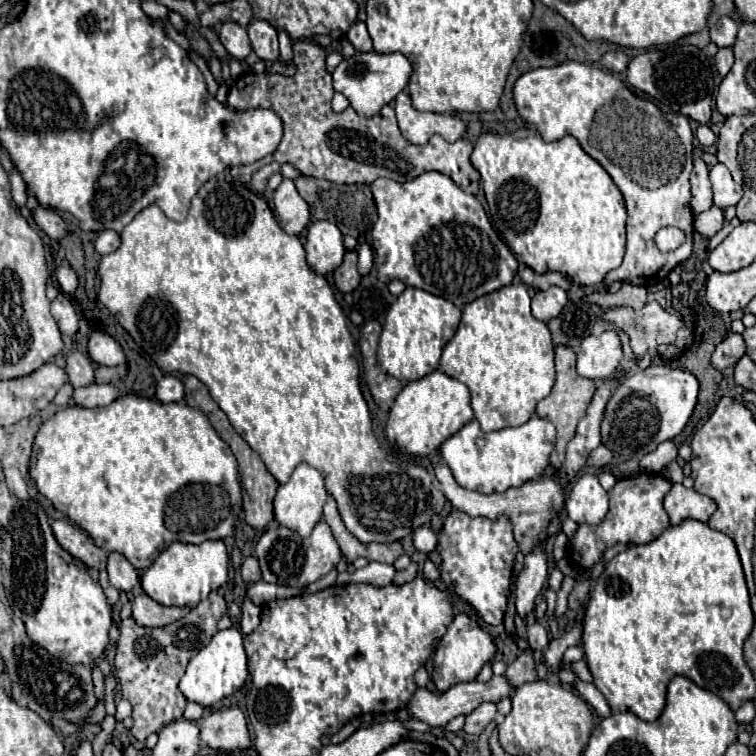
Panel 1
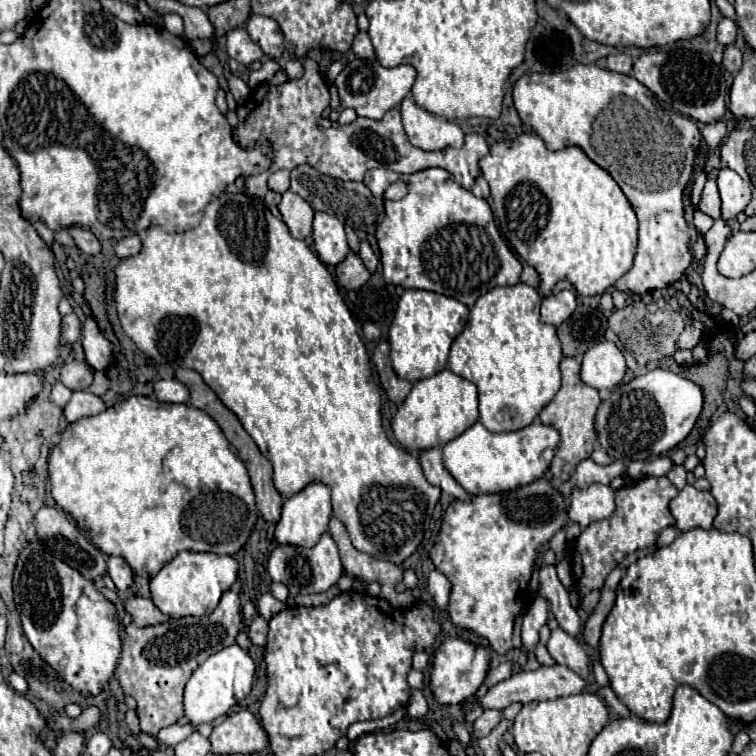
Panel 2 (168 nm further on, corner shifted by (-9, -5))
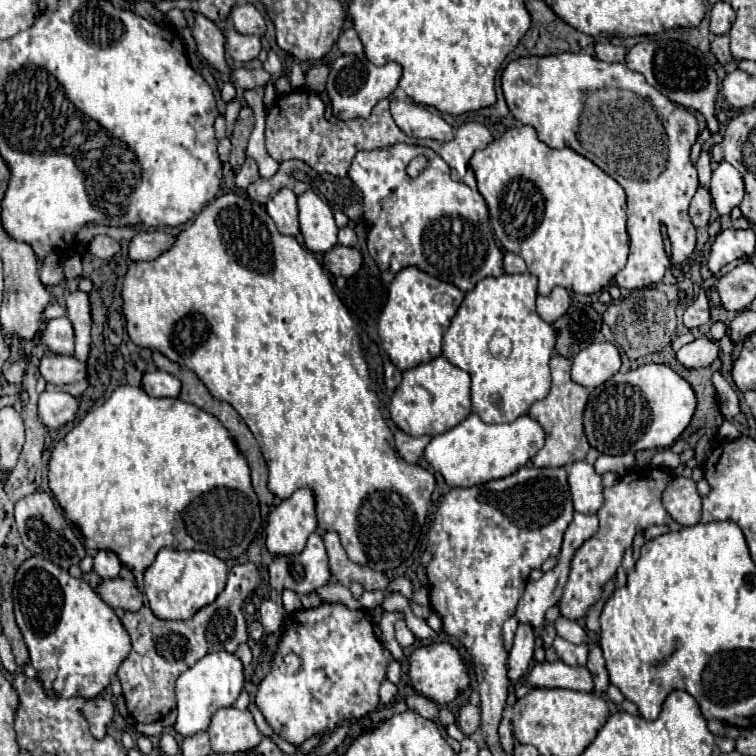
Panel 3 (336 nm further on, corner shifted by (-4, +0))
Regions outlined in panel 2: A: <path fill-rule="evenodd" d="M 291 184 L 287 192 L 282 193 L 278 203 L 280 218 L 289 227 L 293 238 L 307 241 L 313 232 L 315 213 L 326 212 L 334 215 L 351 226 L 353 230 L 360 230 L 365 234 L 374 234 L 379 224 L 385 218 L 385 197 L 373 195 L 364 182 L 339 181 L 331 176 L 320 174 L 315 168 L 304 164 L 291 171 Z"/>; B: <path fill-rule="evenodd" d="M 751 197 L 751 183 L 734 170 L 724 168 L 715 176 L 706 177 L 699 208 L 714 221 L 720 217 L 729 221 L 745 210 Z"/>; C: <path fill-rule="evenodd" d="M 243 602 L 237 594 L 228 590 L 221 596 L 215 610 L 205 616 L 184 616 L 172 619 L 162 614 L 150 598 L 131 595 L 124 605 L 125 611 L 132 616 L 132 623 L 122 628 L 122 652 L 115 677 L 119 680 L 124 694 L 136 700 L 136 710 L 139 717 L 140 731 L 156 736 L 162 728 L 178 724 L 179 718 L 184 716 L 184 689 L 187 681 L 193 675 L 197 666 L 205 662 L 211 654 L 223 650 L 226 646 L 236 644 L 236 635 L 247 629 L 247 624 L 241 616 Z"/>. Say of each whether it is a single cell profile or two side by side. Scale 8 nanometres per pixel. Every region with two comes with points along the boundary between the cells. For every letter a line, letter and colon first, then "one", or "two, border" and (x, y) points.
A: two, border (289, 190), (297, 193), (315, 212)
B: two, border (715, 176), (721, 202), (721, 216)
C: two, border (172, 619), (146, 626), (132, 623)

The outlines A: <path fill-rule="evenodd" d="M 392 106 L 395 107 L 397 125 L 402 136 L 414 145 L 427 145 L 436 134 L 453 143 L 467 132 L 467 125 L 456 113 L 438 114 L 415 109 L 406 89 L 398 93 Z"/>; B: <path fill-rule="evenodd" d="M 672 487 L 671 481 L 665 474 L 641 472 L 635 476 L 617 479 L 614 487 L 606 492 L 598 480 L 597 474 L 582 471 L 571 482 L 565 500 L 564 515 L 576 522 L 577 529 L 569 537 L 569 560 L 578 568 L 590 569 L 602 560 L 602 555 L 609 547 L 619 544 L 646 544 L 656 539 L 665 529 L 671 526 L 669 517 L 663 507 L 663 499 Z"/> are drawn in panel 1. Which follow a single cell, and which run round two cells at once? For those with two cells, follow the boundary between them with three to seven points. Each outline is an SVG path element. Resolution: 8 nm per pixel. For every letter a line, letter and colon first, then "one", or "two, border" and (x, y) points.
A: one
B: two, border (607, 492), (608, 510), (601, 520), (596, 524), (584, 522), (577, 526)

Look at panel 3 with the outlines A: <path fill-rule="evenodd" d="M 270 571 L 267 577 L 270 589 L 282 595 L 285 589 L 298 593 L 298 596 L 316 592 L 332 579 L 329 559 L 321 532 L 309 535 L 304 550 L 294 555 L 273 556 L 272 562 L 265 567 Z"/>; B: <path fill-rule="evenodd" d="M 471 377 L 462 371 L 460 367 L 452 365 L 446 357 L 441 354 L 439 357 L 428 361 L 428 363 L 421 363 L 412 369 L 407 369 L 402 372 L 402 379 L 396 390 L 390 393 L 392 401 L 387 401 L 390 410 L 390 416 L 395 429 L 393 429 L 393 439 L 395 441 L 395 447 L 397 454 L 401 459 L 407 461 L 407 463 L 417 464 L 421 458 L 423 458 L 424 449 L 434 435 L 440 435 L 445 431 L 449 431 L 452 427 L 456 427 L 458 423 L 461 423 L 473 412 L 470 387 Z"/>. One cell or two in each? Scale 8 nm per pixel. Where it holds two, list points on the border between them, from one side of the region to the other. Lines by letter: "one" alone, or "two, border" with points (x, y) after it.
A: one
B: two, border (396, 427), (414, 436), (428, 434), (431, 437)

